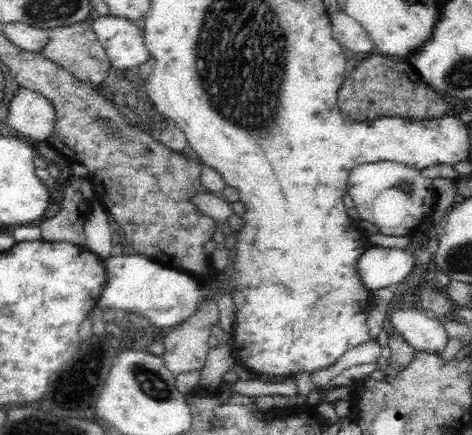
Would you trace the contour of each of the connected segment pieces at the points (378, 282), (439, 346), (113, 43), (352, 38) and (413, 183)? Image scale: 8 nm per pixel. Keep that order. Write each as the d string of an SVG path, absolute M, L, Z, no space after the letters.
M372 246L356 262L356 275L371 293L410 278L413 269L414 256L402 248Z
M399 308L388 319L394 332L416 351L441 353L446 348L449 337L437 317L415 308Z
M93 15L93 31L104 47L112 68L135 71L150 57L142 30L119 16Z
M336 11L331 17L333 37L350 54L350 50L356 52L370 52L374 49L373 40L364 30L364 27L348 16L345 12Z
M377 161L354 167L349 174L347 193L353 198L361 220L374 224L378 232L386 236L411 235L432 215L437 200L432 179L395 161Z

